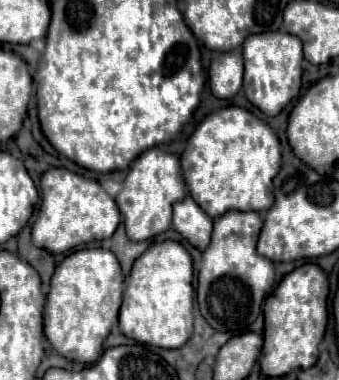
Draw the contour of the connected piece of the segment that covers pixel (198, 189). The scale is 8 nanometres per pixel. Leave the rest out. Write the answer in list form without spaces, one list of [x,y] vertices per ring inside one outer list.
[[[228,106],[206,116],[194,130],[180,164],[190,196],[210,218],[228,210],[262,212],[274,204],[272,180],[280,170],[280,142],[272,128],[252,112]]]

